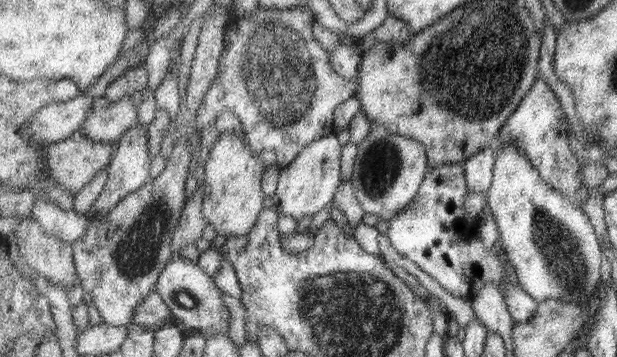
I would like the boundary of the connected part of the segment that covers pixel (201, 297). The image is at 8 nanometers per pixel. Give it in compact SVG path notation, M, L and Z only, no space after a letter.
M179 256L173 258L162 271L156 291L171 308L172 316L178 318L190 332L229 334L232 313L225 303L225 292L217 285L214 276L197 262Z

